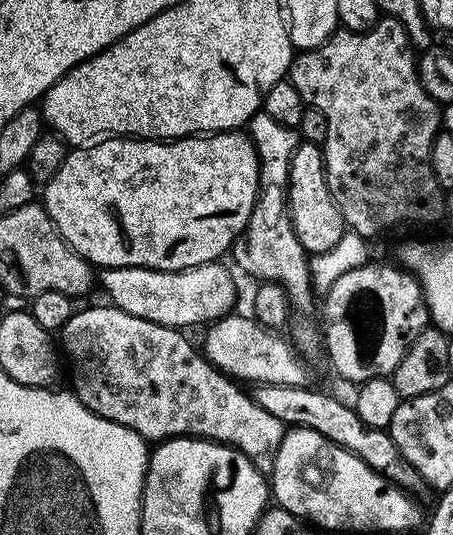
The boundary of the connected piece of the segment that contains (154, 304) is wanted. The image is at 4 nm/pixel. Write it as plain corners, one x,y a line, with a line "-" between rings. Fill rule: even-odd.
213,262
177,272
159,272
157,268
106,268
99,273
98,284
99,287
100,284
104,287
111,307
121,308
126,310
126,314
134,314
138,318
158,322
162,326
189,330
188,328
194,327
195,324
207,326
233,311
232,303
236,300
236,284
232,281
231,274
222,265
223,263

